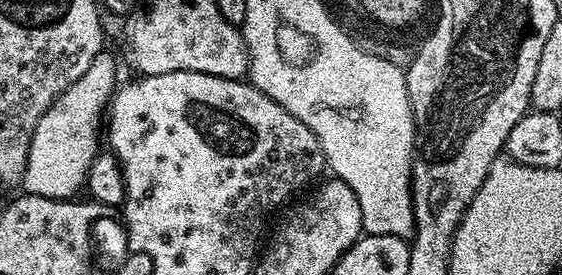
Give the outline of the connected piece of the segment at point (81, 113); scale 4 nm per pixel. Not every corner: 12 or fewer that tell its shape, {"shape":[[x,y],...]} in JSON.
{"shape":[[99,53],[43,112],[24,193],[72,199],[118,86]]}

